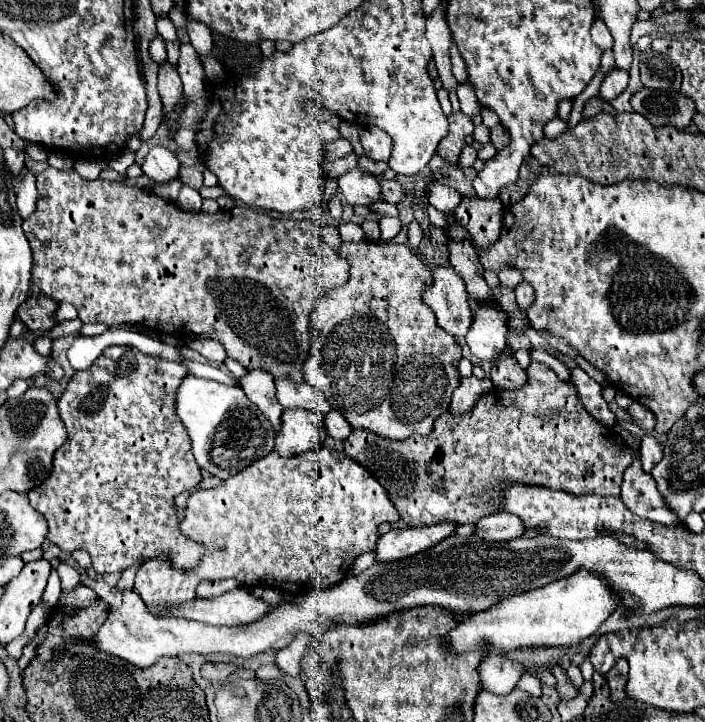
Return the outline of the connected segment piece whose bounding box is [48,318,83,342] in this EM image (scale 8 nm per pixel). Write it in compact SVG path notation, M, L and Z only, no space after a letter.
M76 318L74 320L64 321L61 324L56 325L53 330L51 330L48 335L50 340L53 342L56 339L67 336L70 334L78 335L80 333L80 329L83 325L83 322Z

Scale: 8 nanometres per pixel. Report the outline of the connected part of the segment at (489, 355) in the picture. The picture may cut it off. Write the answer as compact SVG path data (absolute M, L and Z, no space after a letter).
M479 307L465 339L473 357L481 361L495 361L495 357L499 357L507 345L503 315L499 315L499 311L491 311L491 307Z

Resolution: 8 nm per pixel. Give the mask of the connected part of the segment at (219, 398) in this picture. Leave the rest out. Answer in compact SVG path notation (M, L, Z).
M187 375L177 391L177 415L187 425L193 441L193 455L203 471L221 479L233 477L237 471L253 465L275 449L275 429L265 415L243 395L239 385L223 385L217 381Z

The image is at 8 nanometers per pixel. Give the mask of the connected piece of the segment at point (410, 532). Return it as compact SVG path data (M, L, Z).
M439 523L429 527L405 527L405 529L391 529L389 533L381 535L375 545L375 561L377 563L393 563L409 559L429 547L437 545L445 537L453 533L453 523Z

